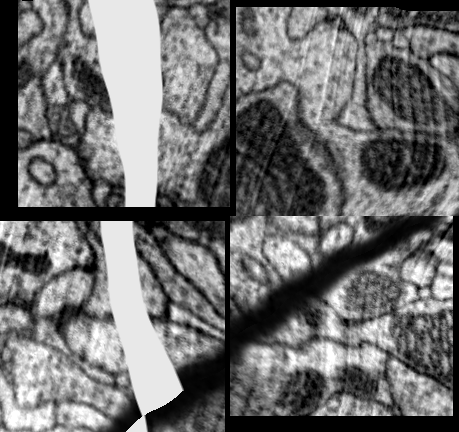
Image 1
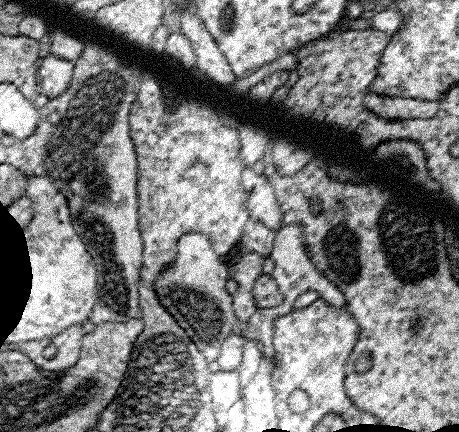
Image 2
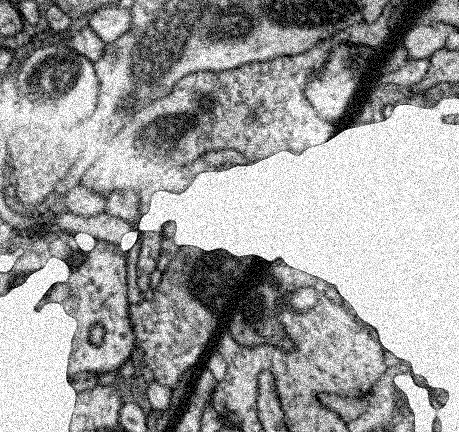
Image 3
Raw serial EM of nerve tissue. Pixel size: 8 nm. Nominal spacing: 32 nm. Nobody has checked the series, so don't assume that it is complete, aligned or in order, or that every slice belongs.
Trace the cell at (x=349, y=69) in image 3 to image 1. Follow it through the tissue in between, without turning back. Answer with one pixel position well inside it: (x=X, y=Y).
(x=348, y=284)

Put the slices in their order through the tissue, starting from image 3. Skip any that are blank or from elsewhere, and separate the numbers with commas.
3, 2, 1

